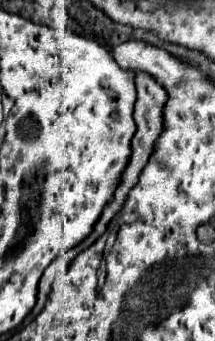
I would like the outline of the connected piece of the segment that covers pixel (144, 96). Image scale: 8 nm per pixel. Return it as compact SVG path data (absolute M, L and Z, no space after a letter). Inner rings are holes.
M136 72L136 78L134 78L134 82L136 82L136 104L134 104L134 122L136 122L136 134L134 134L134 138L132 138L132 154L130 154L130 160L128 160L128 166L124 168L124 174L122 174L122 178L120 178L120 184L118 184L118 188L116 188L116 194L112 196L112 202L108 202L108 206L104 208L104 214L98 218L98 222L96 222L96 226L94 226L94 230L92 230L92 234L84 240L84 244L80 244L80 246L76 246L74 250L70 250L70 254L66 252L66 258L70 260L74 254L78 254L78 252L82 252L88 244L92 244L104 230L106 230L106 224L112 220L112 216L122 208L122 204L124 204L124 200L126 200L126 194L128 194L128 190L138 182L138 174L140 174L140 170L144 168L144 164L148 162L148 156L150 156L150 152L152 152L152 148L154 148L154 142L156 142L156 138L160 136L160 132L162 132L162 108L164 108L164 102L166 102L166 92L160 88L160 86L156 86L156 82L152 80L152 76L148 76L146 72Z

